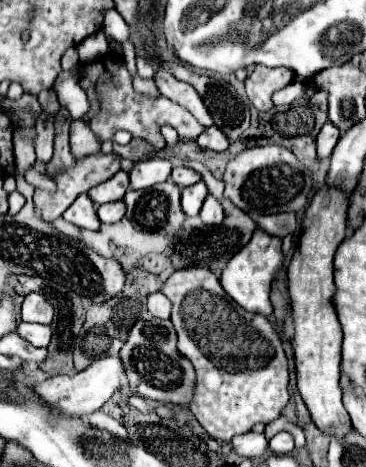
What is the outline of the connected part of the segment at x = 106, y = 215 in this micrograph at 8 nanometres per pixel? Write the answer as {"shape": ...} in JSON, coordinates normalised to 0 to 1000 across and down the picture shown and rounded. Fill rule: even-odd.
{"shape":[[[333,430],[284,435],[268,443],[268,465],[279,478],[317,478],[339,465],[339,456],[344,456],[344,439]]]}

